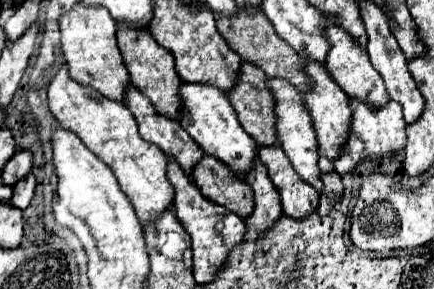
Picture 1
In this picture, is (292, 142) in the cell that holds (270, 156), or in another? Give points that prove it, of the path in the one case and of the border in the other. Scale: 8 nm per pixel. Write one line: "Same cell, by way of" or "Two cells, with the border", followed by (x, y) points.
Two cells, with the border (281, 146), (283, 152), (290, 159), (296, 173), (321, 194)

